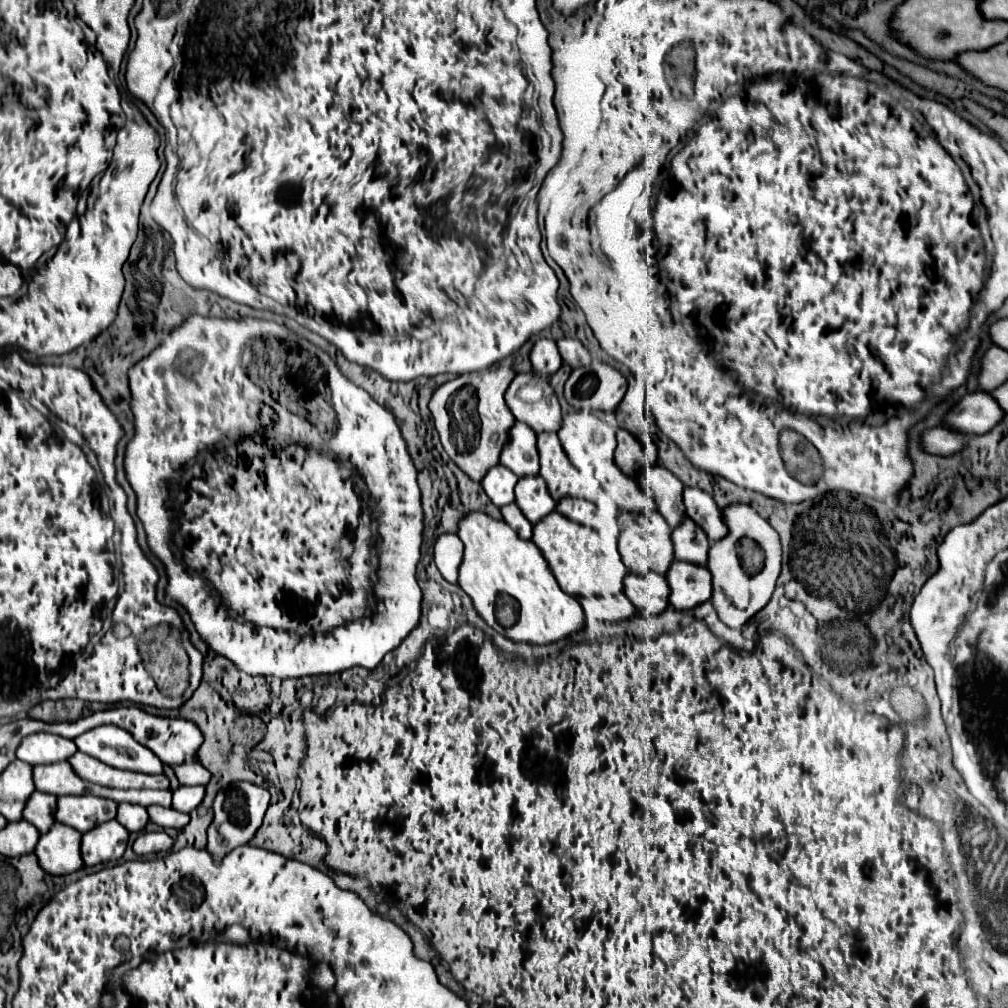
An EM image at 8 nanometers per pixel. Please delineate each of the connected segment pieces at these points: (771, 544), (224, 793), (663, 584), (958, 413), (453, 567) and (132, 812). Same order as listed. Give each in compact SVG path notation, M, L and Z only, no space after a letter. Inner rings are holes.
M730 504L722 510L722 518L728 528L728 534L712 542L706 562L706 568L712 574L710 600L718 612L718 618L726 626L740 628L770 602L776 586L776 578L780 576L782 550L776 530L752 506Z
M236 782L230 788L220 790L216 794L216 800L214 800L214 822L210 824L208 844L206 844L206 850L210 852L210 856L216 862L220 862L234 848L244 846L244 844L248 844L254 838L256 830L262 824L264 812L268 808L268 802L270 802L268 790L262 788L262 786L250 784L250 782Z
M628 572L624 578L624 594L640 614L660 614L668 606L668 582L662 574Z
M988 392L966 394L946 416L946 424L964 434L986 434L1004 418L1002 406Z
M440 534L434 546L434 562L448 582L458 582L458 566L462 562L462 540L456 534Z
M120 804L116 820L122 822L130 832L142 832L146 828L146 824L150 822L150 816L148 816L146 808L142 808L138 804Z

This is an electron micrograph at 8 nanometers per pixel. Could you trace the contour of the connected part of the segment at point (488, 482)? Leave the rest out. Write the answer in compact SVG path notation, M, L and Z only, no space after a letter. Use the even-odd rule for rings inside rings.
M496 464L494 468L490 468L486 472L486 476L482 478L482 488L486 490L488 498L496 504L496 506L504 506L514 502L514 486L516 486L518 476L514 476L514 472L510 472L506 466Z

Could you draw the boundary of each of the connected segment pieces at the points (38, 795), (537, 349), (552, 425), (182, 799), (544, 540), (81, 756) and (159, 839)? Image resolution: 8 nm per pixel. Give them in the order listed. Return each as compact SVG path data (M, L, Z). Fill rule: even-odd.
M34 792L30 796L30 800L26 802L26 810L24 810L24 820L28 820L30 824L34 824L40 834L50 832L50 828L54 826L54 812L56 812L56 802L58 798L54 798L52 794L44 794L44 792Z
M550 338L536 340L536 344L534 344L532 352L530 352L530 362L532 362L534 372L538 372L538 374L554 374L562 364L556 342L550 340Z
M534 372L516 374L510 388L506 390L508 408L512 410L516 420L528 424L534 432L556 432L562 424L562 416L560 416L560 402L558 402L558 396L556 396L554 388L544 380L542 400L538 404L526 404L526 402L516 398L516 390L526 382L536 382Z
M180 786L178 790L174 790L174 800L172 806L178 812L192 812L204 798L204 786Z
M550 512L534 526L532 542L540 548L560 588L570 596L608 596L622 594L622 578L628 572L620 560L614 538L606 538L594 528L576 524L558 512Z
M76 752L74 756L70 756L68 760L74 768L74 772L92 784L100 784L100 786L108 786L108 788L122 788L122 790L130 790L130 788L158 788L158 790L168 790L170 782L164 774L140 774L140 772L130 772L130 770L118 770L118 768L110 768L108 764L84 754L84 752Z
M142 832L134 842L134 852L138 856L156 854L156 852L168 852L172 848L174 840L166 832Z

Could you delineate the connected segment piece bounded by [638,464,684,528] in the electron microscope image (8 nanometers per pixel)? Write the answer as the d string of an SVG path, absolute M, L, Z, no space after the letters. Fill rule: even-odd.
M660 464L642 468L642 472L638 474L638 482L652 492L658 512L664 516L664 520L672 528L678 526L678 520L682 520L684 516L684 502L682 502L684 484Z

